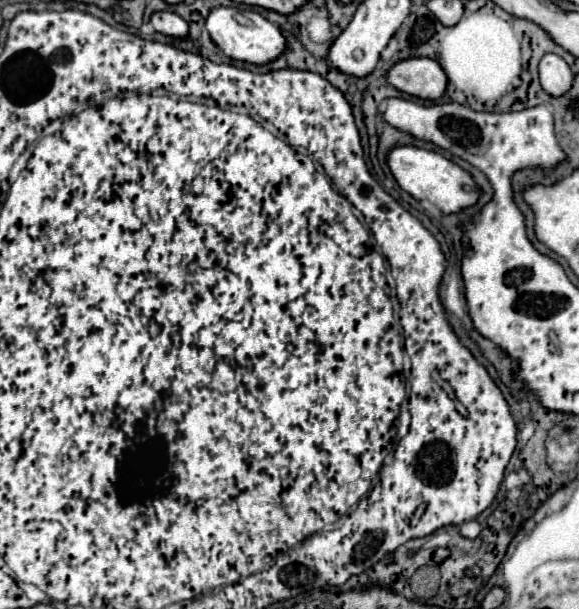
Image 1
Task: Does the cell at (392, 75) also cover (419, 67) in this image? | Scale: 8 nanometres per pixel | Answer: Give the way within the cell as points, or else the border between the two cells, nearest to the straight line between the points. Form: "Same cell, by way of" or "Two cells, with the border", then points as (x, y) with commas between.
Same cell, by way of (393, 74)

